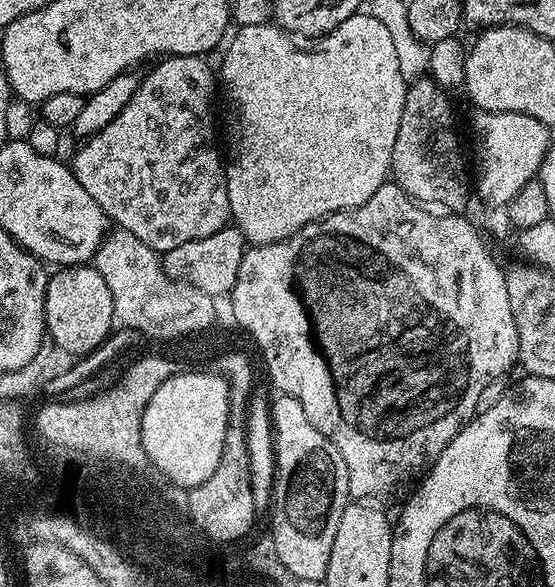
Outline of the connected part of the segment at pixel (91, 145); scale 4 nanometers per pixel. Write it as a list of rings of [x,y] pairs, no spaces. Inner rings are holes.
[[[203,55],[198,57],[166,56],[162,58],[156,64],[159,66],[148,77],[144,76],[140,80],[137,95],[133,95],[133,99],[129,99],[129,103],[125,103],[125,111],[121,111],[121,115],[117,115],[117,119],[113,119],[113,123],[109,123],[109,127],[105,127],[101,131],[97,131],[92,137],[86,138],[80,144],[83,146],[76,151],[75,158],[70,158],[69,161],[71,169],[75,172],[77,183],[81,183],[81,187],[85,187],[85,191],[89,191],[89,195],[93,195],[93,203],[97,203],[97,207],[101,207],[103,214],[114,222],[118,228],[137,235],[137,239],[141,239],[141,243],[145,243],[160,255],[173,251],[173,247],[181,247],[181,243],[193,243],[193,239],[205,239],[217,231],[228,228],[229,222],[232,220],[231,208],[229,207],[229,191],[227,190],[225,157],[224,154],[223,157],[219,154],[219,145],[215,142],[217,73],[214,68],[211,70],[211,65],[207,60],[208,58]]]

